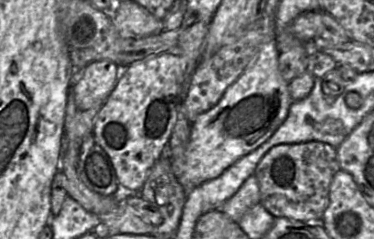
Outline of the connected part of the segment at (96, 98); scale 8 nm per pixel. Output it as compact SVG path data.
M107 59L86 65L81 79L72 88L77 108L101 107L114 89L121 71L122 68Z

